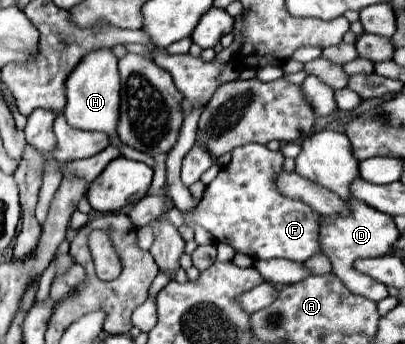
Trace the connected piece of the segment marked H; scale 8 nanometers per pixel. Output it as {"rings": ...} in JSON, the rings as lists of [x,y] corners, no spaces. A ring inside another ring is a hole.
{"rings":[[[97,49],[89,53],[69,75],[67,83],[67,107],[65,107],[65,119],[71,127],[83,129],[83,131],[103,131],[111,137],[115,147],[119,147],[121,155],[129,159],[142,161],[154,168],[153,158],[147,153],[141,153],[125,143],[119,141],[117,135],[117,121],[119,121],[119,71],[117,71],[117,57],[111,53],[111,49]]]}

